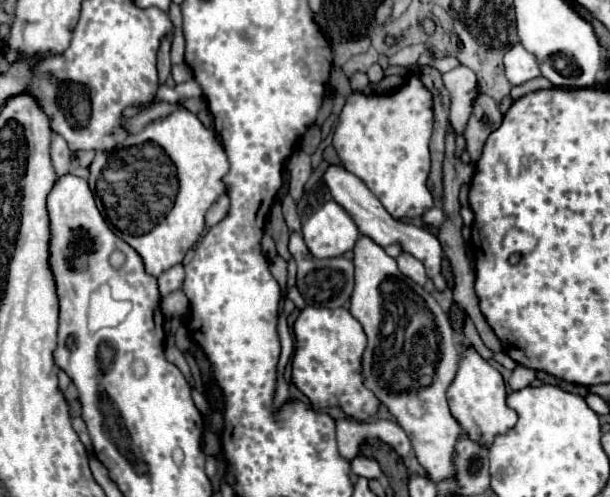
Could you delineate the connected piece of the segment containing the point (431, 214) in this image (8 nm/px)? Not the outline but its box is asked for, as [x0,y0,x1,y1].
[425,207,445,227]

